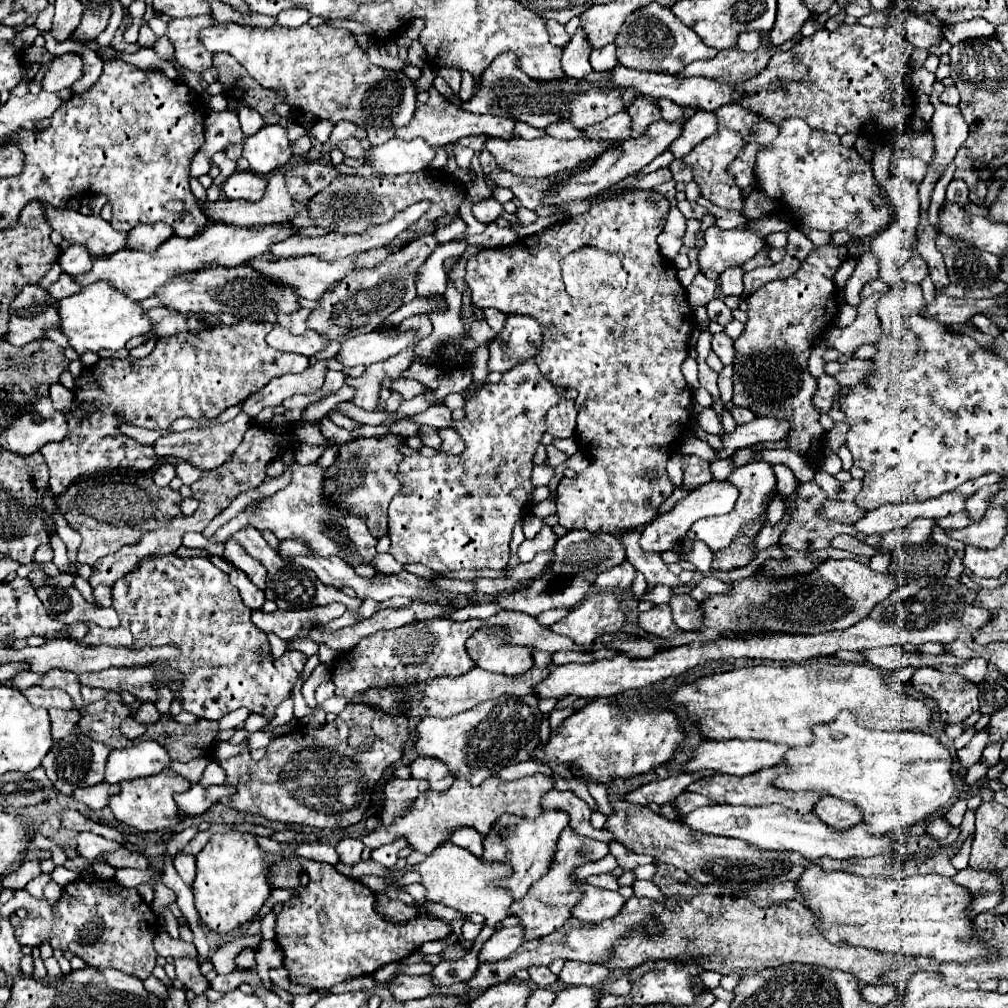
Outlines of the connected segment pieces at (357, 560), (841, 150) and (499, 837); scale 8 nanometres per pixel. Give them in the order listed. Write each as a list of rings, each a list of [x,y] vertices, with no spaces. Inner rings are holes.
[[[291,463],[291,483],[277,491],[275,495],[263,499],[255,505],[255,515],[251,517],[251,525],[259,531],[271,531],[279,539],[307,539],[311,553],[317,553],[321,557],[339,555],[347,563],[361,565],[369,563],[375,555],[377,539],[369,533],[365,523],[353,515],[347,515],[343,511],[337,511],[329,499],[321,495],[321,479],[323,469],[319,465],[299,465]]]
[[[787,119],[779,137],[757,155],[755,175],[759,189],[785,207],[799,207],[799,219],[819,231],[847,231],[851,237],[869,237],[887,227],[887,201],[873,189],[871,165],[855,149],[847,149],[833,133],[811,129],[803,119]]]
[[[547,811],[547,813],[541,813],[537,819],[517,819],[515,815],[503,815],[493,825],[493,831],[483,839],[485,853],[481,861],[511,865],[513,873],[505,879],[495,879],[491,885],[507,889],[515,901],[521,899],[531,887],[531,883],[541,879],[541,875],[545,875],[545,869],[549,869],[559,833],[567,827],[567,823],[569,823],[569,817],[565,817],[563,811]]]

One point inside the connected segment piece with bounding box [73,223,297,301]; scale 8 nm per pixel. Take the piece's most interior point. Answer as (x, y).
(137, 274)

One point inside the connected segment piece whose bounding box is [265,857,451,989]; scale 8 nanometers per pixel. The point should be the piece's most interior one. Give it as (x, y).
(355, 941)

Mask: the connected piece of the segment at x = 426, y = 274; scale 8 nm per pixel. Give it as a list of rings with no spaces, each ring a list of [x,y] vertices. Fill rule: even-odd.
[[[449,241],[449,243],[439,243],[433,251],[433,255],[427,257],[427,261],[419,267],[417,271],[417,295],[425,297],[431,293],[445,293],[445,285],[447,285],[447,277],[443,271],[443,261],[451,255],[463,255],[463,251],[467,249],[465,241]]]

